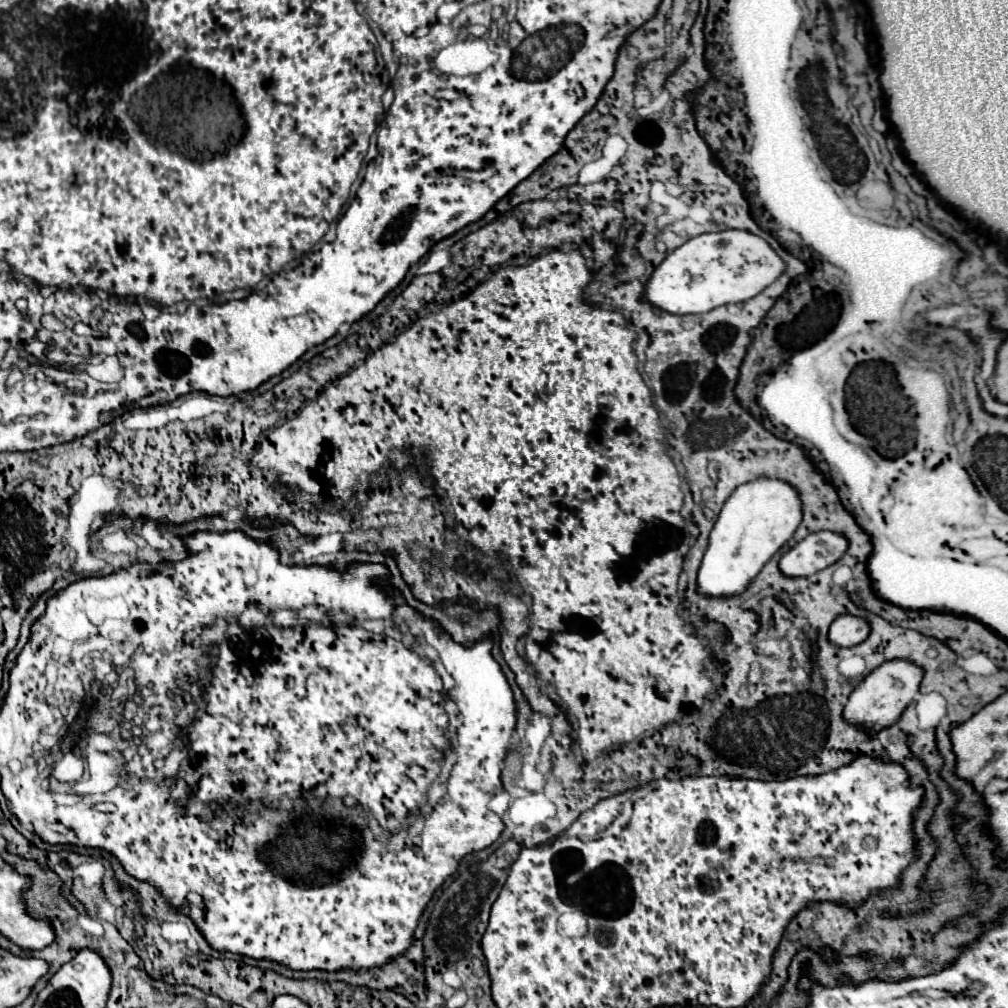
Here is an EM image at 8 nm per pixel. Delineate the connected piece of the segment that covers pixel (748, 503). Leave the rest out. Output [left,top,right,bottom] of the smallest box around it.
[698,477,802,597]

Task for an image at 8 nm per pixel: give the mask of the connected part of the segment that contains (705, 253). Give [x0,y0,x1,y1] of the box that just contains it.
[644,229,786,315]

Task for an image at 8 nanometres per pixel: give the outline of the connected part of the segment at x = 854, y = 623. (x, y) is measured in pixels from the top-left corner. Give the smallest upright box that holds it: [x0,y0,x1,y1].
[830,613,870,647]

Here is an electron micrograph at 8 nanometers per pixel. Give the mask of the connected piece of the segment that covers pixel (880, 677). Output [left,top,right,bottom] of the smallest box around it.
[844,659,924,731]

